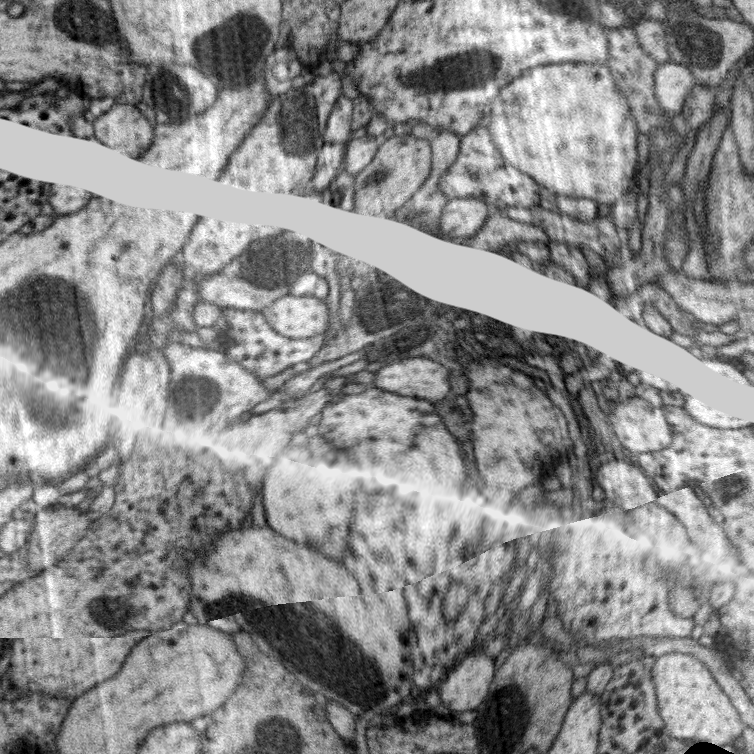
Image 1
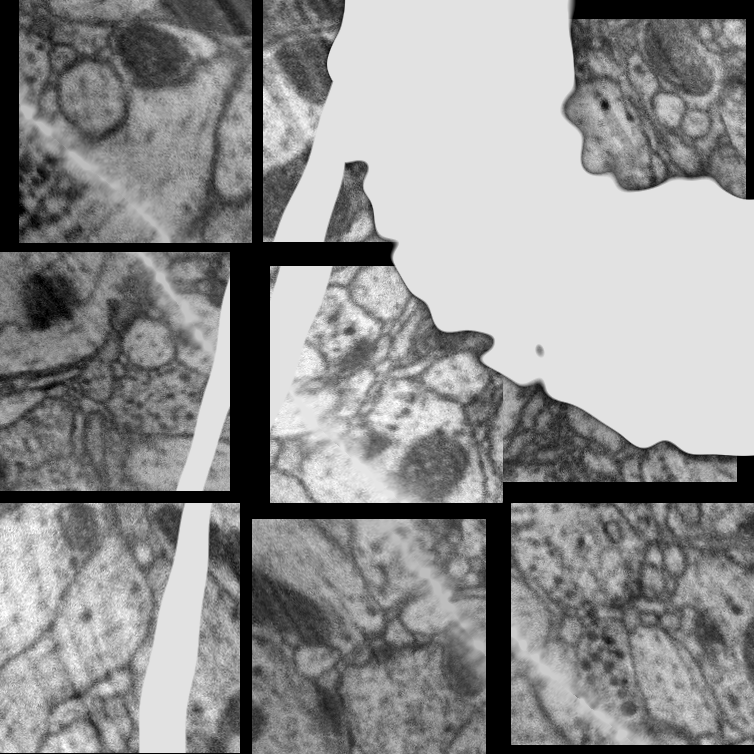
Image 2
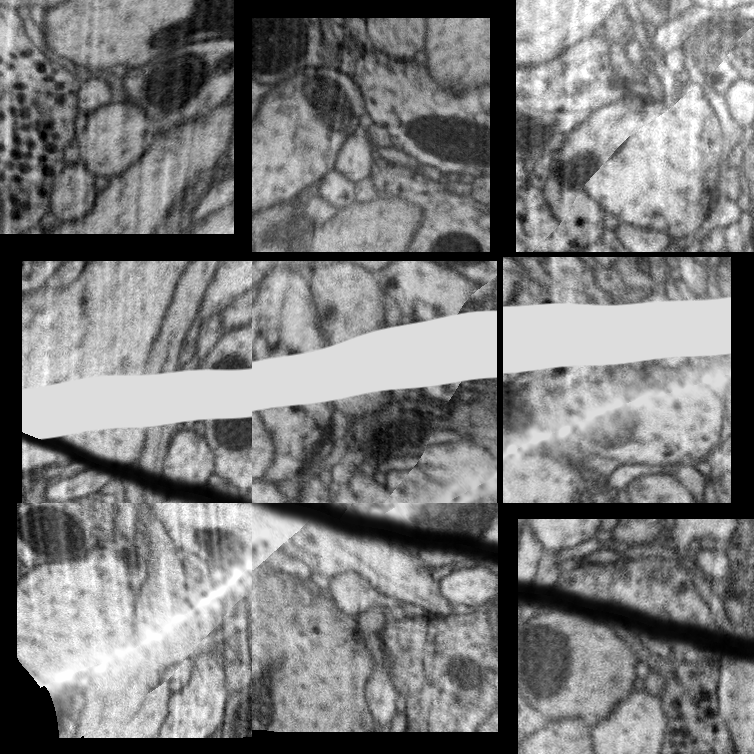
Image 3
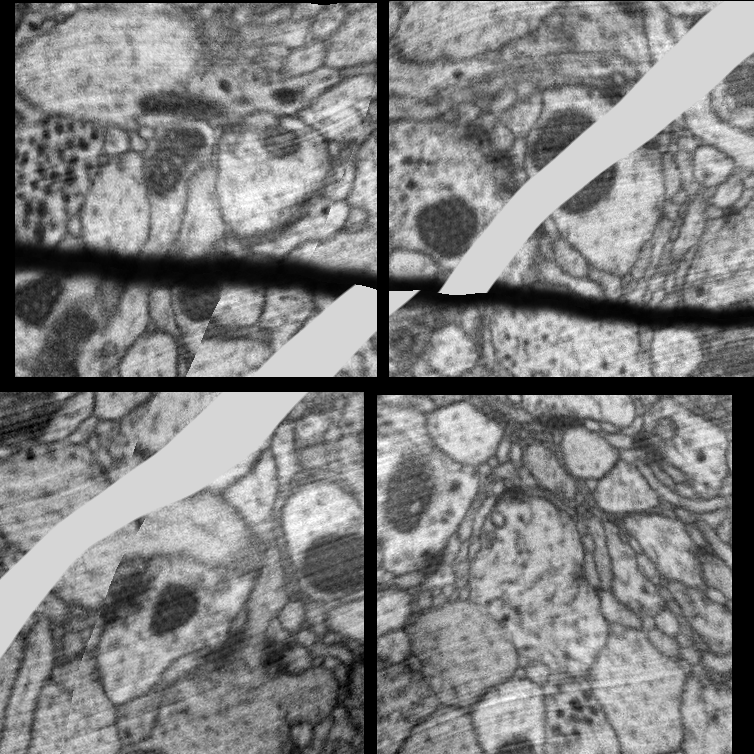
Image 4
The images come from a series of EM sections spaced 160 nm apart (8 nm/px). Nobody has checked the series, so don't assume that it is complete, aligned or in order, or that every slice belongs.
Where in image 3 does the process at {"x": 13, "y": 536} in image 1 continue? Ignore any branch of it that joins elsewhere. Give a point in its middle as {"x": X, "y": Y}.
{"x": 94, "y": 479}

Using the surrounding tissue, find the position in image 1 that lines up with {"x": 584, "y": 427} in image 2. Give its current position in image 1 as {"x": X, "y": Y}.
{"x": 605, "y": 489}

